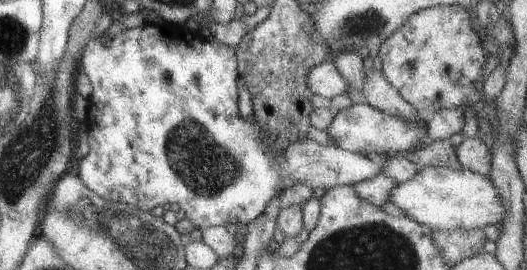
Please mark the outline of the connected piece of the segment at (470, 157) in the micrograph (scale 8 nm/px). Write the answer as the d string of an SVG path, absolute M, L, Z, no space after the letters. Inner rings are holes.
M465 138L456 149L456 154L463 170L488 176L492 168L492 151L479 138Z

